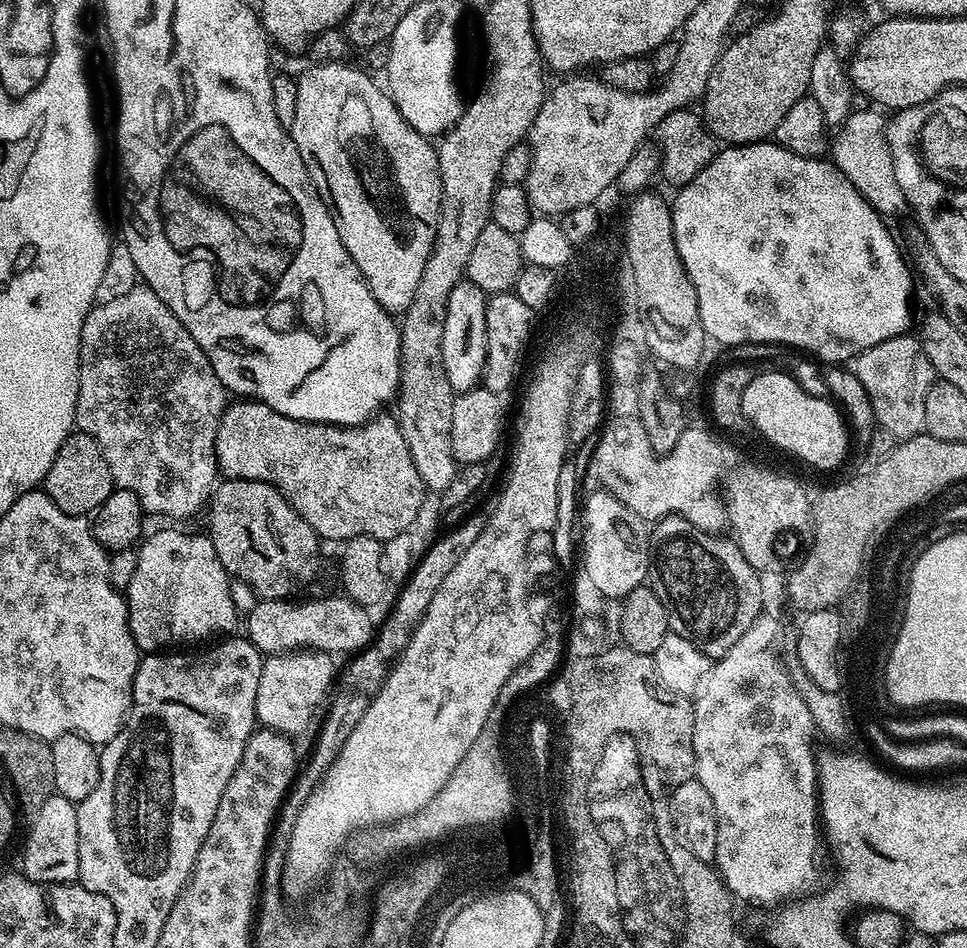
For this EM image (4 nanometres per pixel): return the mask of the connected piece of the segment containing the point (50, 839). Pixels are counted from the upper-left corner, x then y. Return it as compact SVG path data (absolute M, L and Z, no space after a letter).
M53 794L50 798L46 798L46 802L42 802L40 808L35 809L32 820L32 825L28 828L28 841L24 844L24 868L22 867L22 874L28 879L38 882L39 884L70 884L79 877L78 870L78 814L76 813L77 805L73 801L62 798L61 796Z

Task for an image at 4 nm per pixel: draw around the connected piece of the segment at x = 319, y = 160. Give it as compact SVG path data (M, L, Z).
M316 62L313 63L313 68L305 74L304 77L299 77L298 83L298 110L294 112L294 122L290 129L292 141L298 146L298 154L302 154L302 162L306 166L306 170L310 174L310 178L314 182L314 186L318 190L318 194L324 199L324 203L329 205L333 216L336 218L336 229L338 230L338 238L342 238L342 246L346 246L346 254L350 254L350 258L354 258L354 262L358 266L358 270L362 274L362 278L366 282L366 286L370 286L370 294L377 302L390 313L402 314L410 306L410 302L414 298L414 290L418 290L418 278L422 278L422 270L426 270L426 262L432 253L432 247L436 241L436 231L438 230L438 218L440 217L440 203L442 202L442 178L440 177L440 158L437 149L434 147L433 141L429 137L424 136L418 130L414 130L402 118L402 114L397 110L396 103L391 98L391 95L383 87L379 88L366 73L360 68L351 68L348 62Z

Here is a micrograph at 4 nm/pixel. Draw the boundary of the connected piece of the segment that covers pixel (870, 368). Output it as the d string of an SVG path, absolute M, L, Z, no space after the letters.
M915 335L895 336L870 350L859 352L851 361L850 371L862 382L873 406L875 423L893 435L896 442L909 440L925 431L926 394L933 386L934 373L930 358L922 350Z

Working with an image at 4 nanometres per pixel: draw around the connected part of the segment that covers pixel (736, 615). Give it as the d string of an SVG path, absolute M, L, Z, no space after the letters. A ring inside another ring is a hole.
M663 516L655 521L653 528L656 529L650 539L650 586L658 594L662 606L666 606L670 632L686 638L709 658L723 656L738 638L742 638L742 634L746 634L746 630L750 630L750 622L762 614L766 588L762 582L760 585L761 573L755 572L750 562L742 558L742 550L735 540L698 530L698 526L686 518Z

